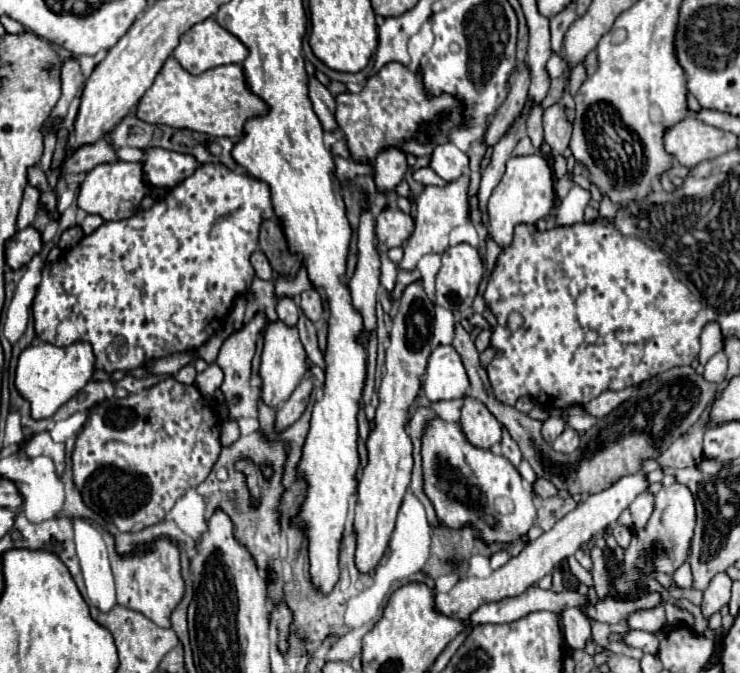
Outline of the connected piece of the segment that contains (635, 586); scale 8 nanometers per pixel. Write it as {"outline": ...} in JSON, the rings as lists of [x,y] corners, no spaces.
{"outline":[[[673,483],[655,493],[655,511],[643,531],[635,531],[623,561],[617,563],[617,573],[611,579],[611,595],[635,595],[635,591],[647,591],[647,579],[653,571],[673,575],[689,559],[689,545],[695,527],[695,499],[685,485]]]}

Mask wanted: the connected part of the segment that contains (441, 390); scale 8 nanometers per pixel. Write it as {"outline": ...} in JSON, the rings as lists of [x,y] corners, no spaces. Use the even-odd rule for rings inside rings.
{"outline":[[[439,345],[431,357],[425,371],[423,391],[431,403],[463,399],[469,389],[469,379],[459,359],[459,353],[451,345]]]}

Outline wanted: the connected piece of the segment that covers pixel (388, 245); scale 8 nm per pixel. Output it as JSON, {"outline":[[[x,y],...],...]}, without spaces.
{"outline":[[[385,209],[377,221],[377,243],[379,251],[387,253],[393,247],[401,247],[415,229],[415,219],[401,209]]]}

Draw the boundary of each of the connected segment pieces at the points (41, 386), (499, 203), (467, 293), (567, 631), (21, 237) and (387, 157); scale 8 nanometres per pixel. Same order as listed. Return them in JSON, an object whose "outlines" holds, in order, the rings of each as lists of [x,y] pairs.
{"outlines":[[[[35,341],[33,345],[25,347],[19,355],[17,373],[15,373],[15,387],[23,399],[31,405],[33,419],[47,419],[51,417],[63,403],[67,403],[81,387],[87,385],[95,369],[95,355],[89,343],[71,343],[67,347],[57,347],[45,341]]],[[[527,155],[527,157],[511,157],[507,161],[507,171],[499,181],[497,189],[489,199],[489,237],[499,247],[509,247],[513,243],[515,227],[519,223],[535,225],[539,219],[547,217],[555,203],[553,191],[553,173],[547,161],[541,155]]],[[[467,243],[449,247],[441,257],[441,269],[437,273],[437,305],[453,311],[455,315],[467,313],[477,297],[481,279],[483,261],[477,249]]],[[[565,607],[561,615],[563,615],[565,643],[571,649],[585,649],[585,643],[591,637],[591,625],[587,617],[577,607]]],[[[27,227],[17,231],[7,243],[5,243],[5,259],[11,269],[21,269],[31,261],[33,255],[41,251],[41,235],[35,227]]],[[[385,147],[375,159],[375,183],[379,191],[389,191],[399,185],[407,171],[407,155],[397,147]]]]}

